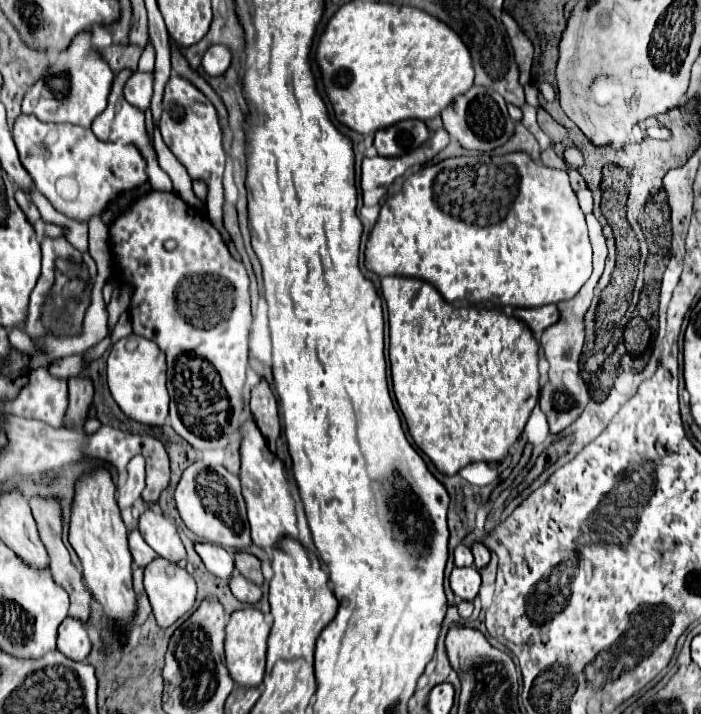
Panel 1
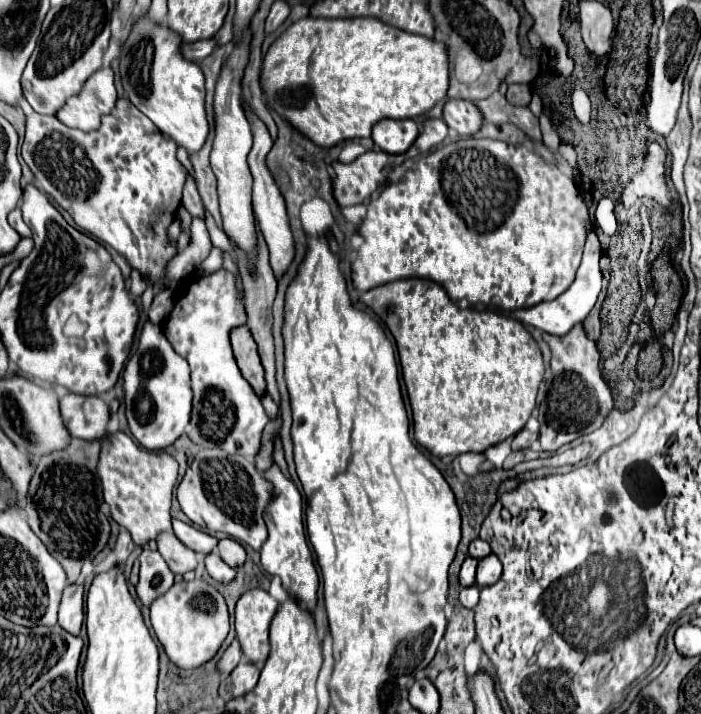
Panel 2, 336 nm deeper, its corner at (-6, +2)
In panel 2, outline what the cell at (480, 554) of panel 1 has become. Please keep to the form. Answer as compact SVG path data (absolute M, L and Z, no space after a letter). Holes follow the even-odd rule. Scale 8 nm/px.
M489 554L485 558L479 560L479 568L477 568L477 584L487 586L487 584L495 584L501 576L501 562L495 554Z

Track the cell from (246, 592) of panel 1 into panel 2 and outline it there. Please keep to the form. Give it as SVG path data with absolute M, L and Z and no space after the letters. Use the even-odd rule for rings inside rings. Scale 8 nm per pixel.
M211 552L209 556L205 556L205 566L207 566L209 576L221 584L229 584L237 578L237 570L233 570L229 564L225 564L217 552Z

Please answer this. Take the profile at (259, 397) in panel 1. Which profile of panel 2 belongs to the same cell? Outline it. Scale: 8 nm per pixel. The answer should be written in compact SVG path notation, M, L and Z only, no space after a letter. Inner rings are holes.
M247 326L233 328L231 346L233 346L233 352L235 352L235 358L237 358L243 378L253 386L253 390L259 396L263 396L267 392L265 378L263 378L263 366L261 366L259 354L257 354L257 344Z

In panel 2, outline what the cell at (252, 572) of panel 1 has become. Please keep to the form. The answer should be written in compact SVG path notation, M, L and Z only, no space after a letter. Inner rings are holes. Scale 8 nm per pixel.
M225 538L225 540L219 540L219 556L231 566L231 568L239 568L245 564L247 560L247 552L245 548L233 540L233 538Z

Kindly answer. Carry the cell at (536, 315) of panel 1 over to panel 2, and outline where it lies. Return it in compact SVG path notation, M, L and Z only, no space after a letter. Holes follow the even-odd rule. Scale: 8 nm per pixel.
M595 232L587 234L587 242L585 242L585 252L583 252L583 262L577 270L577 278L575 282L569 286L567 292L563 292L557 300L551 302L541 302L537 306L531 308L523 308L523 310L515 310L515 318L527 326L539 328L551 336L565 336L571 332L571 328L579 322L583 322L587 318L587 314L591 312L591 308L597 302L597 296L601 292L601 270L599 270L599 258L601 258L601 246L599 240L595 236Z

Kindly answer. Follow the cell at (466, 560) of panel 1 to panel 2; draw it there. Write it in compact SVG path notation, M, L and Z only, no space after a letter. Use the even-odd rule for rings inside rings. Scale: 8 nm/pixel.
M477 538L477 540L473 540L473 544L469 544L469 556L481 560L487 554L491 554L491 548L489 548L489 544L485 540Z

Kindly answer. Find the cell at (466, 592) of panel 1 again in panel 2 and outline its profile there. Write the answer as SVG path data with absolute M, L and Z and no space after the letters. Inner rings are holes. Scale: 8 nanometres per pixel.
M467 556L463 566L461 566L461 572L459 572L459 582L461 586L473 586L475 584L475 570L477 570L477 562L475 558Z

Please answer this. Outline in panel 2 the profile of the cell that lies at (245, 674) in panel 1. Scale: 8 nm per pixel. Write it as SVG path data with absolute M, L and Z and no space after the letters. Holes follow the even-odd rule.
M265 590L245 592L235 606L235 630L249 662L263 666L269 658L269 624L279 602Z

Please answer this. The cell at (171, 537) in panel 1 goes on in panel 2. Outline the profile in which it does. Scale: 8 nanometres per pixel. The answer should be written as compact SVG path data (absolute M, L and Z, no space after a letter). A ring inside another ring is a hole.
M161 532L157 536L157 548L173 570L173 574L185 574L189 570L195 570L197 554L187 548L173 532Z

